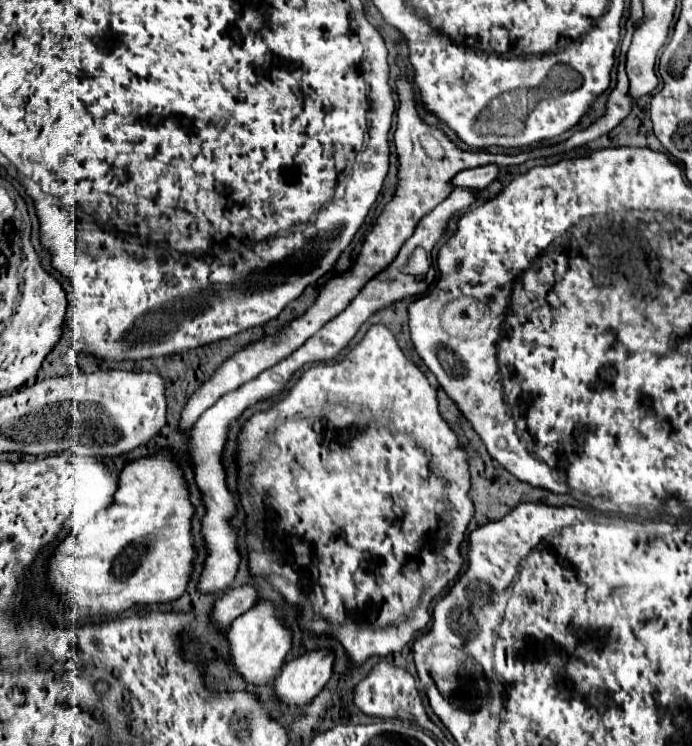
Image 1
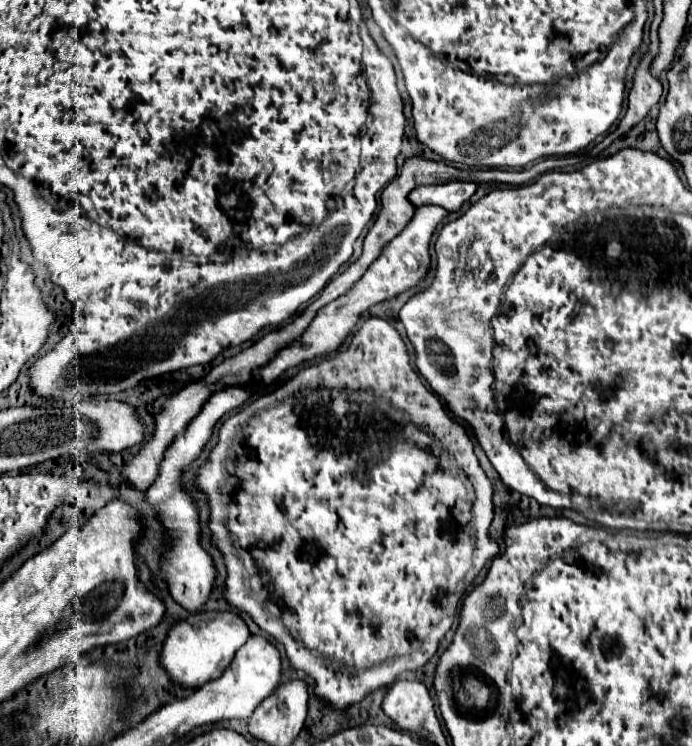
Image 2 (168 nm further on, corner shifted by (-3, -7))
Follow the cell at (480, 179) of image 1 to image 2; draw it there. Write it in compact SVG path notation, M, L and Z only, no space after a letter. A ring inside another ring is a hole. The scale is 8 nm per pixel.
M452 181L442 185L424 185L410 191L408 201L414 207L438 205L446 209L448 213L452 213L452 211L458 211L460 205L474 195L474 191L476 191L476 183L462 183L462 181Z

